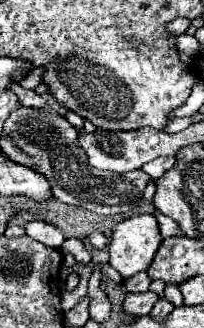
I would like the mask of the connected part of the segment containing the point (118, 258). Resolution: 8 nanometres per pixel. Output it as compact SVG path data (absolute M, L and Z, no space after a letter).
M150 213L132 215L114 227L108 247L110 265L128 279L150 267L160 243L162 235L156 217Z

